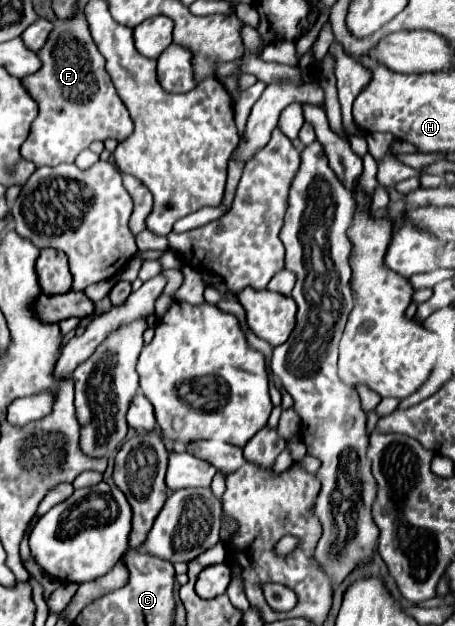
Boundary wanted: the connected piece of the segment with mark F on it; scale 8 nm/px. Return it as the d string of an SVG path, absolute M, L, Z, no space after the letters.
M79 16L79 20L67 20L67 24L57 22L47 44L43 46L43 52L37 52L43 60L43 68L37 72L37 76L27 76L23 82L27 90L35 96L39 104L39 116L35 118L35 124L31 126L31 134L25 140L25 144L20 148L23 160L33 162L37 168L39 166L57 166L63 162L73 162L77 154L85 148L89 148L91 142L95 140L107 140L115 138L117 142L125 140L133 132L133 122L131 116L125 108L125 104L119 100L111 78L105 72L103 56L95 48L95 42L91 40L87 20Z

